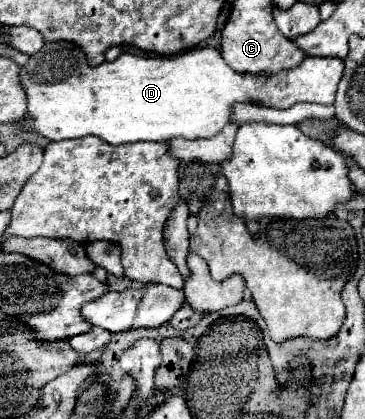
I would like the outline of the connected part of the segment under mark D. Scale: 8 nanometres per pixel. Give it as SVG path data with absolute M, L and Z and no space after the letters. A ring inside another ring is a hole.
M56 41L44 43L44 47L28 59L24 67L20 67L20 83L24 93L28 95L28 109L24 119L32 119L32 129L50 139L76 139L84 135L96 135L110 145L138 143L138 141L168 141L172 137L182 139L202 139L214 137L228 121L230 109L236 101L262 101L266 107L288 109L294 103L320 103L330 105L336 97L336 85L342 77L344 63L332 57L304 57L296 69L280 71L270 79L254 77L248 73L236 73L222 59L218 49L212 47L194 47L178 55L132 55L122 53L116 61L106 61L96 69L88 65L86 55L74 43Z

